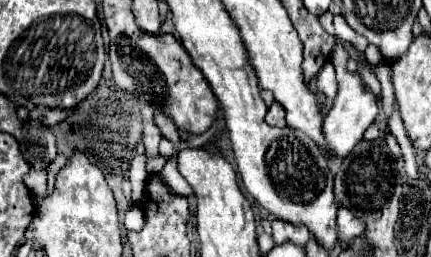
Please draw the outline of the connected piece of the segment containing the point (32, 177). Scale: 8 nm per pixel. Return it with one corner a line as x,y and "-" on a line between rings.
30,170
30,174
26,174
26,186
30,188
32,194
44,196
48,190
48,174
46,170

